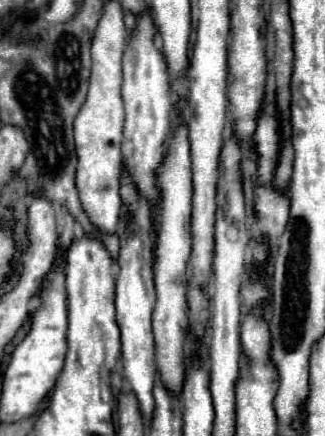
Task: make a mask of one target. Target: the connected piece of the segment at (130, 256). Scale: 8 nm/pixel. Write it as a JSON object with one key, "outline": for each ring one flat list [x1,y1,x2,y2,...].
{"outline":[[122,172,122,202,124,208,132,212,132,224,122,234,120,240,120,272,116,278,116,322,120,328,122,342,122,364,124,364,124,380,130,392,136,396,140,414,144,420,150,420,154,412,154,336,152,336,152,310,154,310,154,280,152,280,152,238,150,238,150,220,146,216,146,202,138,200,138,192,134,192,134,182,126,172]]}

